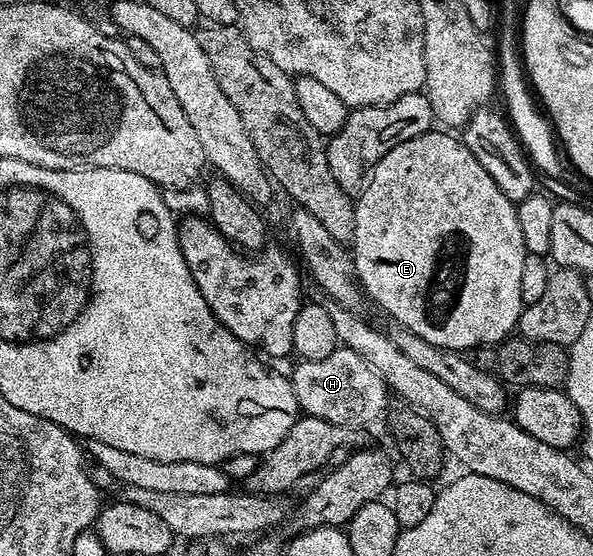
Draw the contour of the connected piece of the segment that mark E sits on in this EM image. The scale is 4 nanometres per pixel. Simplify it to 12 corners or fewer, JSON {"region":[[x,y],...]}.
{"region":[[456,134],[373,166],[364,294],[436,347],[514,334],[517,208]]}

